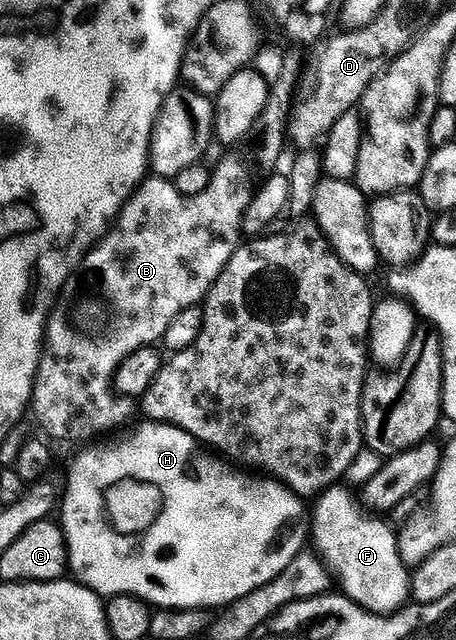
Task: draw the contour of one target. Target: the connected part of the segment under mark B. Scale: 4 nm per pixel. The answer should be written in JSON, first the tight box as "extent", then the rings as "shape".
{"extent":[31,158,251,442],"shape":[[[225,158],[213,170],[213,179],[207,188],[207,192],[203,192],[194,198],[184,198],[176,188],[172,181],[167,178],[159,178],[156,176],[146,177],[145,181],[133,191],[133,195],[129,197],[129,201],[121,207],[121,213],[117,215],[112,223],[111,229],[106,233],[105,237],[81,259],[80,266],[69,276],[68,282],[61,287],[59,297],[47,319],[45,328],[45,340],[43,343],[43,353],[41,363],[37,369],[37,377],[33,384],[33,400],[31,403],[32,413],[37,413],[37,418],[41,421],[41,426],[50,434],[50,439],[58,438],[61,442],[85,442],[97,440],[100,434],[105,434],[108,430],[117,430],[129,417],[133,414],[134,403],[130,399],[122,398],[111,393],[111,383],[113,376],[118,368],[123,364],[123,360],[127,360],[127,356],[131,356],[136,350],[144,350],[152,347],[154,344],[160,343],[164,339],[167,328],[171,328],[171,320],[175,320],[175,316],[179,316],[179,312],[183,312],[192,306],[201,306],[205,297],[209,295],[210,288],[215,284],[215,280],[223,272],[223,268],[231,260],[231,256],[236,252],[239,245],[237,234],[241,230],[241,222],[245,219],[245,210],[249,206],[251,190],[244,186],[243,181],[247,178],[246,172],[242,166],[233,158]]]}

